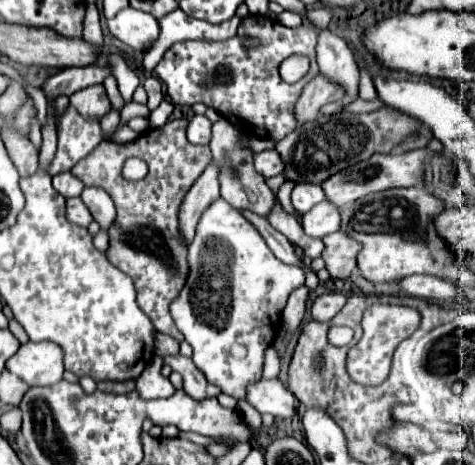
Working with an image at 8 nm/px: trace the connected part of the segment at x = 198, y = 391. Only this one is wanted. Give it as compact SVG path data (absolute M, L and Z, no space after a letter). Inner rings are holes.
M173 356L173 358L165 358L165 364L169 364L175 372L179 372L185 380L185 392L191 396L191 398L197 398L197 400L205 400L205 398L213 398L213 396L219 396L221 390L217 390L217 386L211 386L203 372L199 372L199 368L193 364L191 358L185 358L185 356Z

